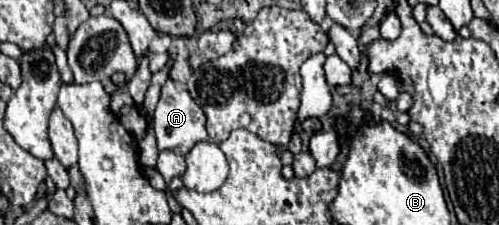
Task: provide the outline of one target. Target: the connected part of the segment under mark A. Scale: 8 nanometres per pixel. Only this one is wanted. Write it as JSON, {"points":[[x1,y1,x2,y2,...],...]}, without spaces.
{"points":[[168,78,162,86,162,94,160,94,160,102,154,110,154,132,156,132,156,142,158,142,158,150,170,150,174,154,182,154,186,156,194,144,208,140,206,134,206,114,202,112,202,108,192,100,188,90,178,90,176,82,172,78]]}

